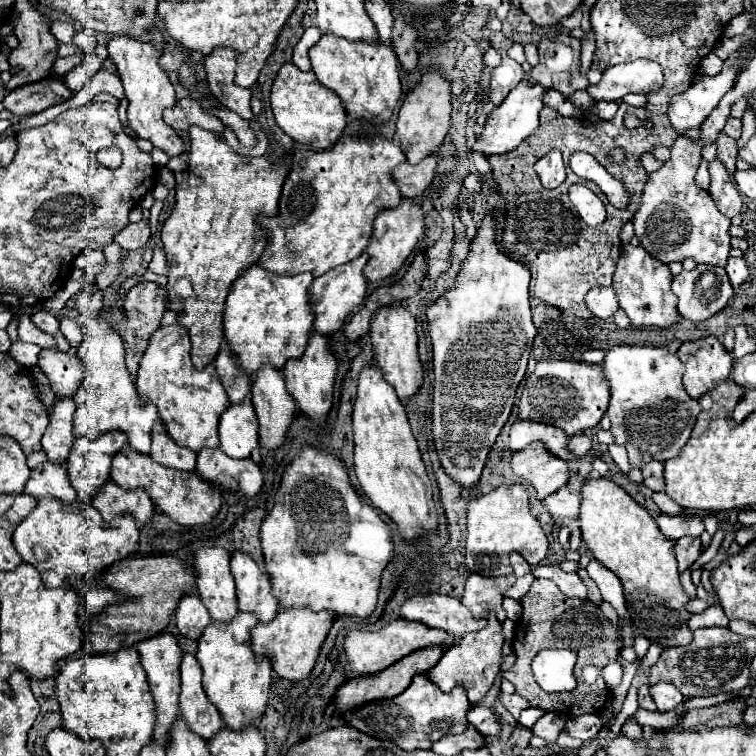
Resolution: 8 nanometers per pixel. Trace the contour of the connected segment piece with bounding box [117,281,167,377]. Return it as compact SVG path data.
M143 281L139 285L135 285L123 299L123 309L127 313L127 317L123 321L117 323L117 331L121 333L123 341L125 341L125 349L127 349L127 369L129 373L137 373L137 367L139 367L139 361L141 361L141 355L145 353L147 349L147 341L149 337L153 335L153 331L157 329L157 325L161 325L161 317L165 313L165 295L167 291L163 287L159 287L157 283L149 283L149 281Z

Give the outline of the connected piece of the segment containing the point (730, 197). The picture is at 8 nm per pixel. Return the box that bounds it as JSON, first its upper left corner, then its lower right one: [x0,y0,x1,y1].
[709,157,743,219]

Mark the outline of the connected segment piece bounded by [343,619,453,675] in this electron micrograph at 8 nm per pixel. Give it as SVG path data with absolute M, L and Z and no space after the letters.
M395 619L389 625L385 625L379 631L361 631L361 629L353 629L349 631L349 635L345 637L345 655L347 655L347 663L351 667L353 673L359 675L369 675L369 673L377 673L383 671L385 667L393 665L395 661L403 659L405 655L429 647L429 645L445 645L449 647L453 643L453 639L443 631L443 629L433 629L427 627L423 623L417 621L407 621L407 619Z

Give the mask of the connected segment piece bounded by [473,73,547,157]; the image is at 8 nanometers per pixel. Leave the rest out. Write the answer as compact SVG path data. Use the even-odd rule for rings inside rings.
M529 73L521 79L521 83L509 91L509 95L503 99L499 107L495 107L485 123L485 129L477 143L473 145L473 151L481 151L483 155L495 155L495 153L509 153L513 151L523 139L527 139L537 127L539 127L539 111L543 109L543 95L547 89L541 89L541 85L529 83Z

